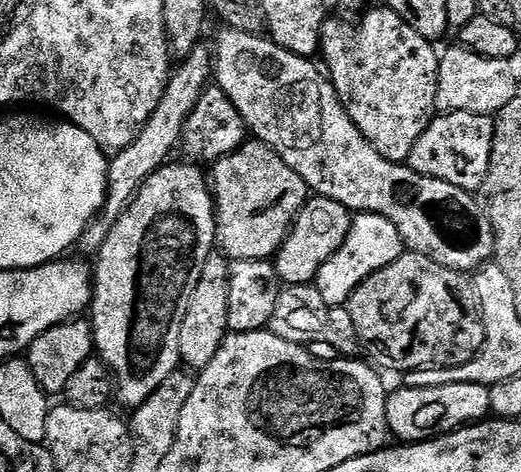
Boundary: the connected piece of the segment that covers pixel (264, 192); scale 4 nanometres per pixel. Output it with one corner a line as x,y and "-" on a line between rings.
248,139
228,157
214,162
209,184
215,199
215,240
222,256
231,261
265,261
274,258
291,230
291,224
309,199
305,179
264,141

